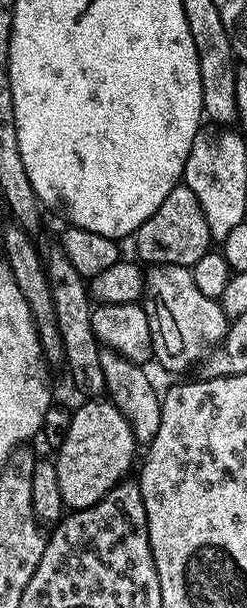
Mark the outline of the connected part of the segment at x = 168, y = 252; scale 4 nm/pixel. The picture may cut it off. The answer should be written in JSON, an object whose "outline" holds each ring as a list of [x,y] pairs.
{"outline":[[[184,184],[176,185],[168,196],[164,196],[164,204],[140,224],[136,232],[138,238],[137,257],[143,263],[154,262],[158,266],[188,266],[193,268],[200,256],[211,253],[212,239],[208,220],[204,220],[204,208],[200,208],[200,200],[196,200],[196,192]]]}

